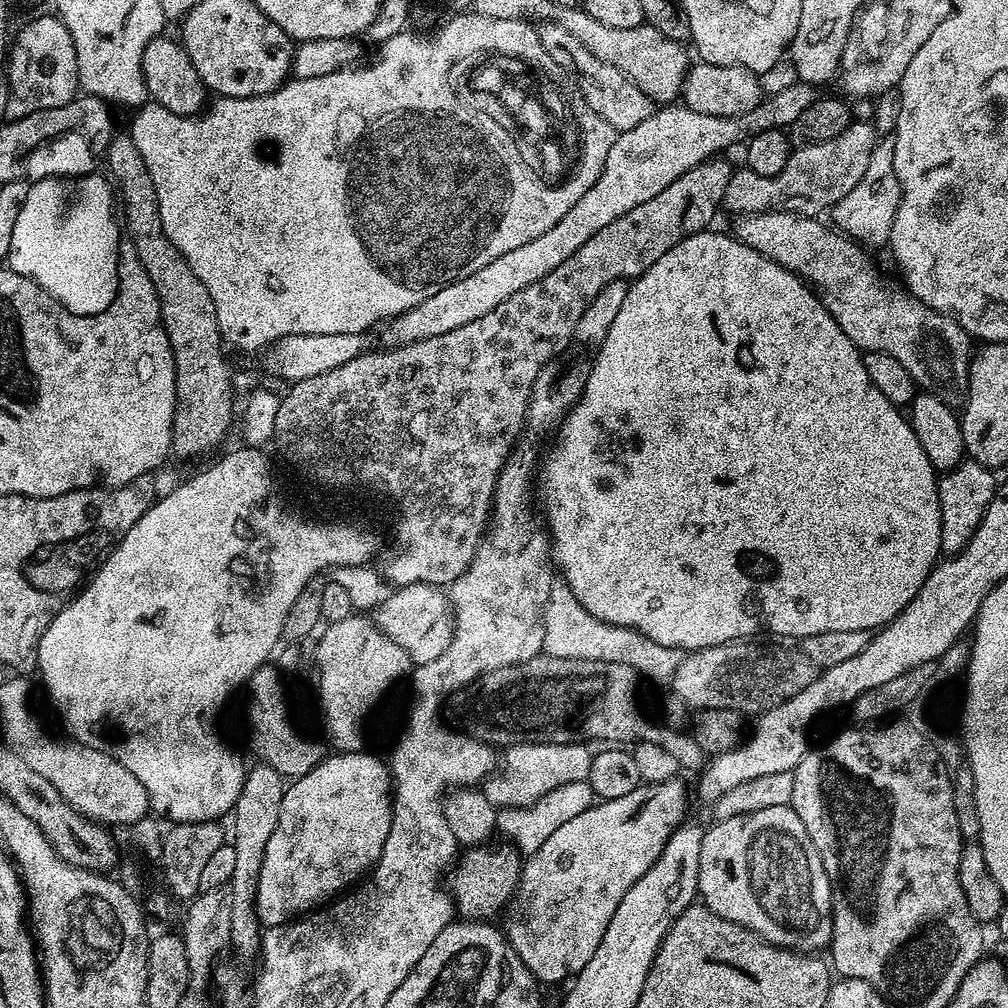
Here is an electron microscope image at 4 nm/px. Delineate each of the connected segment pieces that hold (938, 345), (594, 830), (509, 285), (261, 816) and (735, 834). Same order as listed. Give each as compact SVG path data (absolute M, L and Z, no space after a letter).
M757 212L741 215L737 220L740 221L734 229L736 239L789 268L795 276L811 285L819 293L826 310L830 310L834 322L838 322L846 338L850 338L857 348L864 352L885 352L890 354L890 358L898 358L898 362L910 370L910 378L914 378L916 385L925 393L939 396L945 402L955 401L955 396L963 397L967 393L968 365L974 348L968 345L970 337L964 327L953 316L935 312L926 306L907 287L895 288L886 277L880 276L879 270L868 261L864 253L867 251L857 241L845 239L839 231L833 230L827 223L824 225L823 219L789 212Z
M675 778L661 784L641 783L622 798L593 803L570 822L558 826L539 850L523 861L520 883L506 909L506 939L541 985L574 978L594 958L594 950L598 950L598 942L602 942L602 934L606 934L606 926L610 926L610 918L614 918L626 890L654 866L672 833L685 823L688 796L679 782Z
M799 82L761 99L754 110L741 116L698 114L683 106L657 107L646 122L638 122L634 130L617 135L614 146L610 146L610 154L606 154L606 166L602 166L598 182L594 182L594 186L590 186L590 190L586 190L586 194L582 194L582 198L578 198L578 202L574 202L574 206L570 206L570 210L566 210L566 214L562 214L562 218L558 218L546 234L530 238L526 246L518 246L502 254L502 258L496 258L490 266L484 266L474 274L450 286L442 286L442 290L438 290L438 294L430 294L426 302L418 302L418 306L395 317L384 332L385 345L413 344L415 340L450 334L450 330L458 330L458 326L466 326L466 322L474 322L490 314L490 310L506 302L510 294L518 294L518 290L526 290L526 286L534 286L534 282L546 278L550 270L558 270L558 266L562 266L562 262L566 262L578 246L590 242L590 238L614 222L614 218L622 218L622 214L634 210L634 206L642 206L642 202L650 202L654 194L662 194L662 190L666 190L674 178L682 178L686 170L727 153L724 151L735 144L743 145L749 137L762 130L791 129L794 118L812 104L812 92L813 85Z
M263 762L247 769L242 794L238 798L230 828L230 843L237 856L234 874L227 887L230 889L230 938L231 947L244 960L255 961L260 955L262 925L256 913L256 887L262 874L262 858L266 858L266 845L270 843L270 834L278 826L278 814L282 814L282 798L286 787L285 777L278 770Z
M766 806L766 810L754 810L750 814L716 820L713 825L712 829L709 827L704 833L702 854L698 858L700 867L698 870L698 886L700 887L698 896L704 907L714 914L750 930L767 944L773 944L779 948L789 948L791 952L816 954L821 951L819 948L829 947L832 944L832 880L826 874L826 870L822 866L822 858L818 854L810 834L806 834L806 826L802 826L802 818L798 818L796 811L791 806Z

